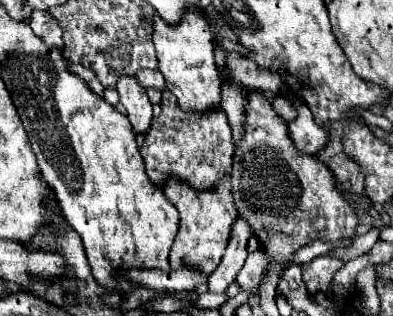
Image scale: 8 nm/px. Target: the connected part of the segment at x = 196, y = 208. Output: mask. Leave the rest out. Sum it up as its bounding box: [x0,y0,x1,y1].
[163,180,237,274]

